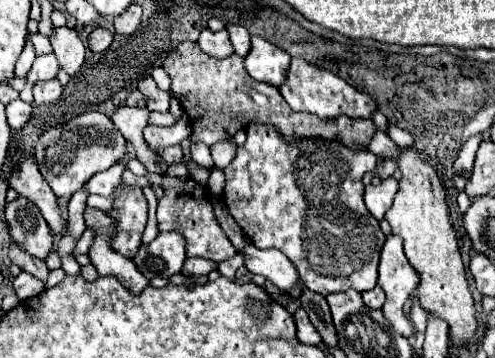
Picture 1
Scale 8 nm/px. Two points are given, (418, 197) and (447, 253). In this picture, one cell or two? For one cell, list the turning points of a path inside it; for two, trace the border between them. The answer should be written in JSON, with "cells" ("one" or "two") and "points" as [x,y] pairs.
{"cells":"one","points":[[420,218]]}

